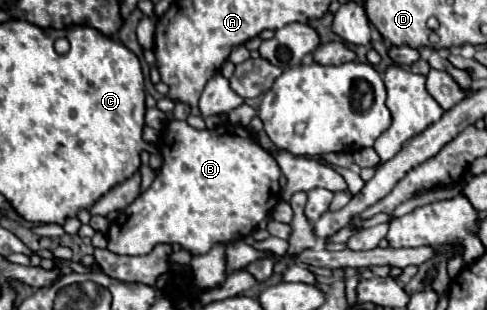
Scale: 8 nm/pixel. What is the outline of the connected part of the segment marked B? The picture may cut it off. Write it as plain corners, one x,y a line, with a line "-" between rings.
169,121
161,139
157,141
157,147
161,151
163,165
155,181
109,225
107,249
113,253
145,255
159,243
179,243
193,255
203,255
219,241
225,243
233,241
235,237
245,237
253,233
253,229
257,229
257,225
275,209
281,199
281,169
275,163
275,157
255,141
249,129
231,123
221,123
211,131
197,131
185,121

